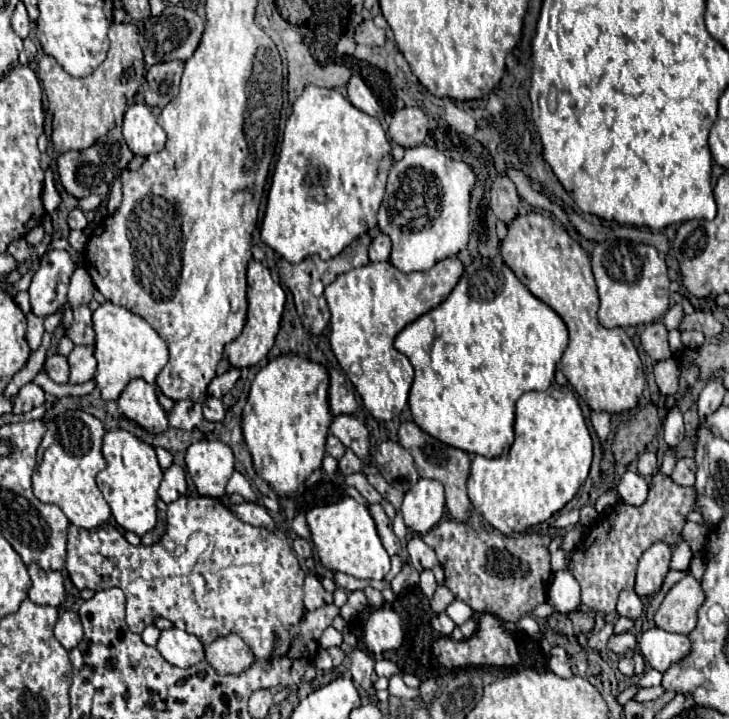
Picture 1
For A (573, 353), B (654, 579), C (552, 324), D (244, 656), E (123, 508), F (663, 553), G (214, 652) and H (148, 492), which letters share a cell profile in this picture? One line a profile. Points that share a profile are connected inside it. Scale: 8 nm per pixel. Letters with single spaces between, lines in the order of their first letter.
A
B F
C
D G
E H

